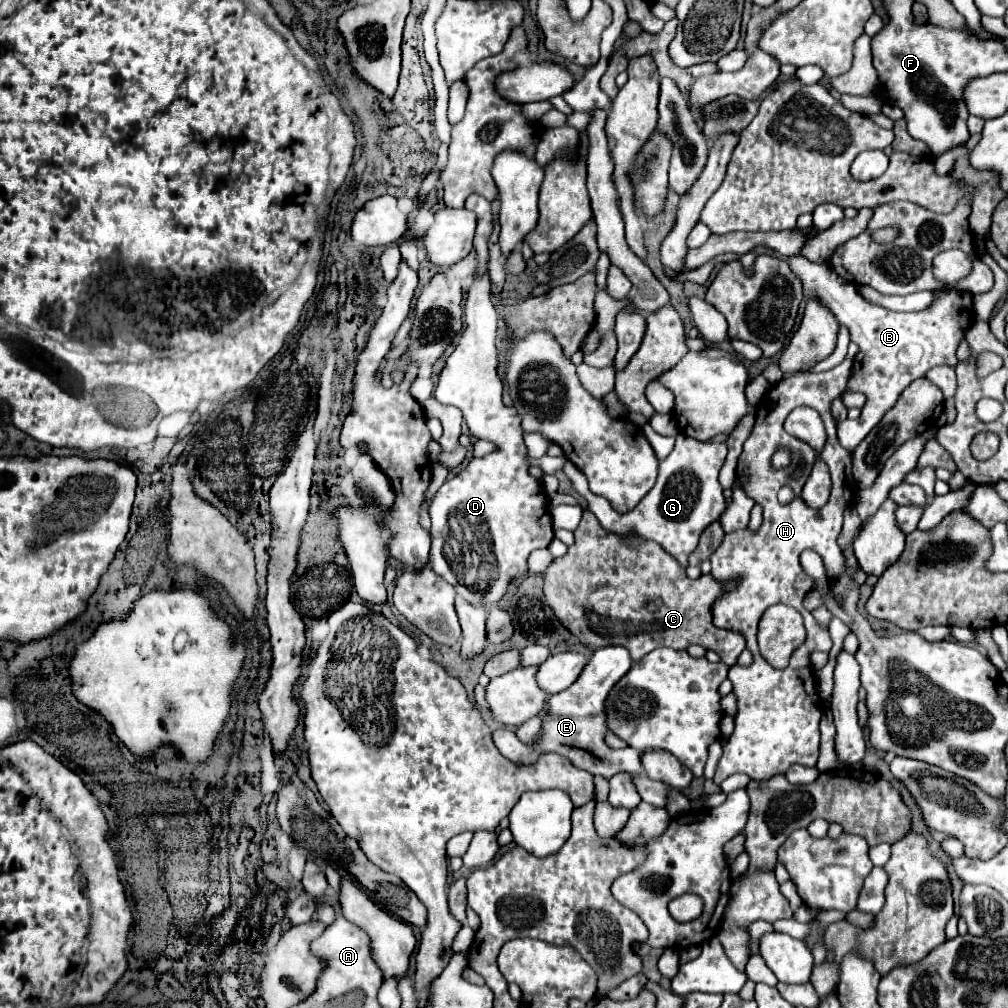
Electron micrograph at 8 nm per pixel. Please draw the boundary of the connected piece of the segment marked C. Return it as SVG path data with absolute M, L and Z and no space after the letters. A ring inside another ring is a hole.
M584 510L578 528L574 530L574 544L562 558L556 558L544 572L544 600L550 606L554 618L566 626L584 646L590 650L602 646L624 646L630 652L630 658L638 662L644 654L654 648L672 648L686 650L686 642L702 642L704 648L712 648L724 664L736 664L740 652L746 648L742 634L720 630L712 624L710 606L738 586L740 578L730 582L720 582L712 574L702 574L692 580L684 574L680 566L664 548L656 542L644 542L644 538L634 534L612 534L600 526L590 510Z

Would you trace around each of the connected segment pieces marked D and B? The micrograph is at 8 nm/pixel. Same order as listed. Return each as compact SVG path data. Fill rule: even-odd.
M470 194L466 200L466 208L472 210L478 218L478 226L474 234L474 252L476 252L478 266L474 272L474 282L470 284L466 292L464 328L460 332L460 340L454 352L448 356L446 366L442 368L438 376L434 398L440 404L460 408L470 434L474 438L492 442L496 450L482 458L472 458L460 474L446 480L444 486L434 494L432 506L430 506L430 518L432 518L430 566L446 582L450 582L464 600L482 606L482 604L496 604L504 596L508 584L514 578L520 578L528 572L526 560L530 552L536 548L546 548L550 540L554 538L554 532L552 532L552 518L548 510L548 494L544 486L540 484L540 480L530 474L528 450L522 440L520 414L516 414L514 406L508 408L502 402L502 384L498 378L498 350L494 344L494 338L498 332L498 314L490 302L490 278L488 278L488 240L494 228L492 202L480 194Z
M944 250L932 262L932 271L940 280L944 289L938 298L920 312L892 312L882 306L874 306L866 302L854 288L852 282L842 280L828 264L808 262L804 256L788 258L792 270L802 278L806 298L816 296L820 302L832 310L836 320L850 330L852 342L860 346L860 352L854 358L852 376L848 380L848 390L862 392L866 396L866 404L862 408L860 418L844 420L838 424L838 442L846 450L854 450L868 432L882 420L884 412L890 410L900 396L900 392L916 378L924 376L930 368L948 364L956 366L956 348L964 338L964 332L970 328L974 320L972 312L972 294L960 292L952 286L960 279L968 276L972 264L970 258L962 250Z

